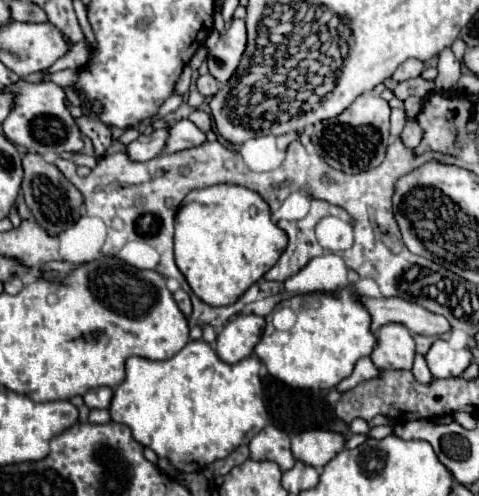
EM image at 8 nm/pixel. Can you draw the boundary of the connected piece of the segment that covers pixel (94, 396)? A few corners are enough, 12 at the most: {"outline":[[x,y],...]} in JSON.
{"outline":[[92,388],[84,394],[88,408],[108,408],[112,388]]}

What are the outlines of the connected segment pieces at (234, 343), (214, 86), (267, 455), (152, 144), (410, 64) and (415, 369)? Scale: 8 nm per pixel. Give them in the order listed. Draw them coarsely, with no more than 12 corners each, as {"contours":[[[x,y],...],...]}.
{"contours":[[[236,314],[216,338],[228,364],[248,358],[264,316]],[[212,74],[196,80],[198,90],[210,98],[218,90],[218,80]],[[266,426],[250,440],[252,460],[272,460],[282,472],[294,466],[290,438]],[[166,130],[140,134],[126,146],[126,156],[146,162],[162,154]],[[406,60],[394,72],[394,80],[410,80],[420,76],[424,64],[420,60]],[[417,354],[412,373],[420,383],[428,383],[432,375],[424,355]]]}

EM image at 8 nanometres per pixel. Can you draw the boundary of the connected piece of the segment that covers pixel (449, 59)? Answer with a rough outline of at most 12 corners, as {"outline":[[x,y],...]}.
{"outline":[[450,48],[438,54],[436,92],[458,90],[460,60]]}

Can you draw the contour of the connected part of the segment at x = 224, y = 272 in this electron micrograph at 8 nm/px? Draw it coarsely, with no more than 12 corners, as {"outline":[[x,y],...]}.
{"outline":[[238,184],[190,190],[174,254],[192,292],[234,304],[288,236]]}

